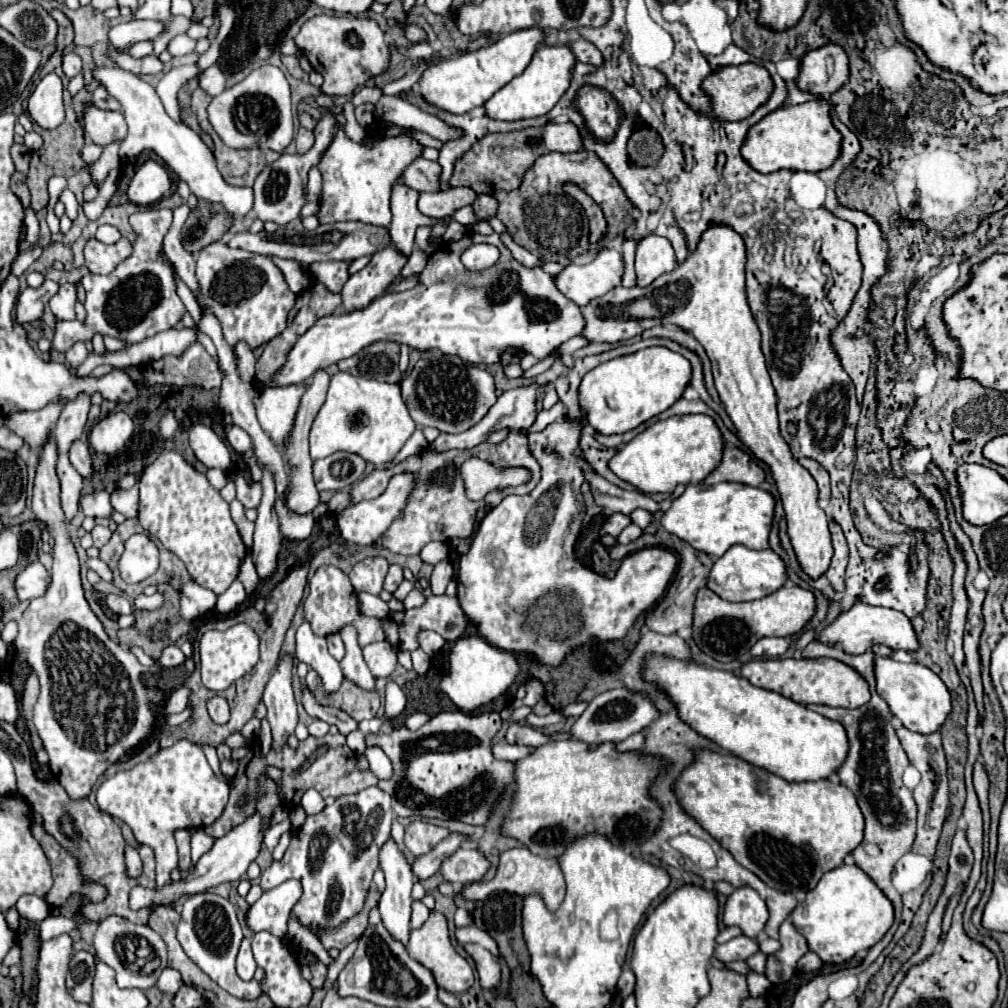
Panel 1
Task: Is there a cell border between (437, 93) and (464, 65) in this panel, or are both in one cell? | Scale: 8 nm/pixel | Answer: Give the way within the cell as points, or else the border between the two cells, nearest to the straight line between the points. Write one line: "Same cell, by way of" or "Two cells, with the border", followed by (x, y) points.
Same cell, by way of (452, 85)

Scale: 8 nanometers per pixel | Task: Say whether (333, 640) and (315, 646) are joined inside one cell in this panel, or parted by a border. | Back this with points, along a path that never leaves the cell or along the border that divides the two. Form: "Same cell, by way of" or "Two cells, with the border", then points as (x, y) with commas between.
Two cells, with the border (326, 638), (327, 648), (330, 652), (330, 655), (332, 655), (332, 657), (334, 657), (334, 659), (337, 659), (339, 662)

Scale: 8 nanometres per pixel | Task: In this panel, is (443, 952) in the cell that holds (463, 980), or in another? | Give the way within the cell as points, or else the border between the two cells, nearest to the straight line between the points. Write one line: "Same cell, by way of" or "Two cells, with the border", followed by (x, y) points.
Same cell, by way of (451, 967)

